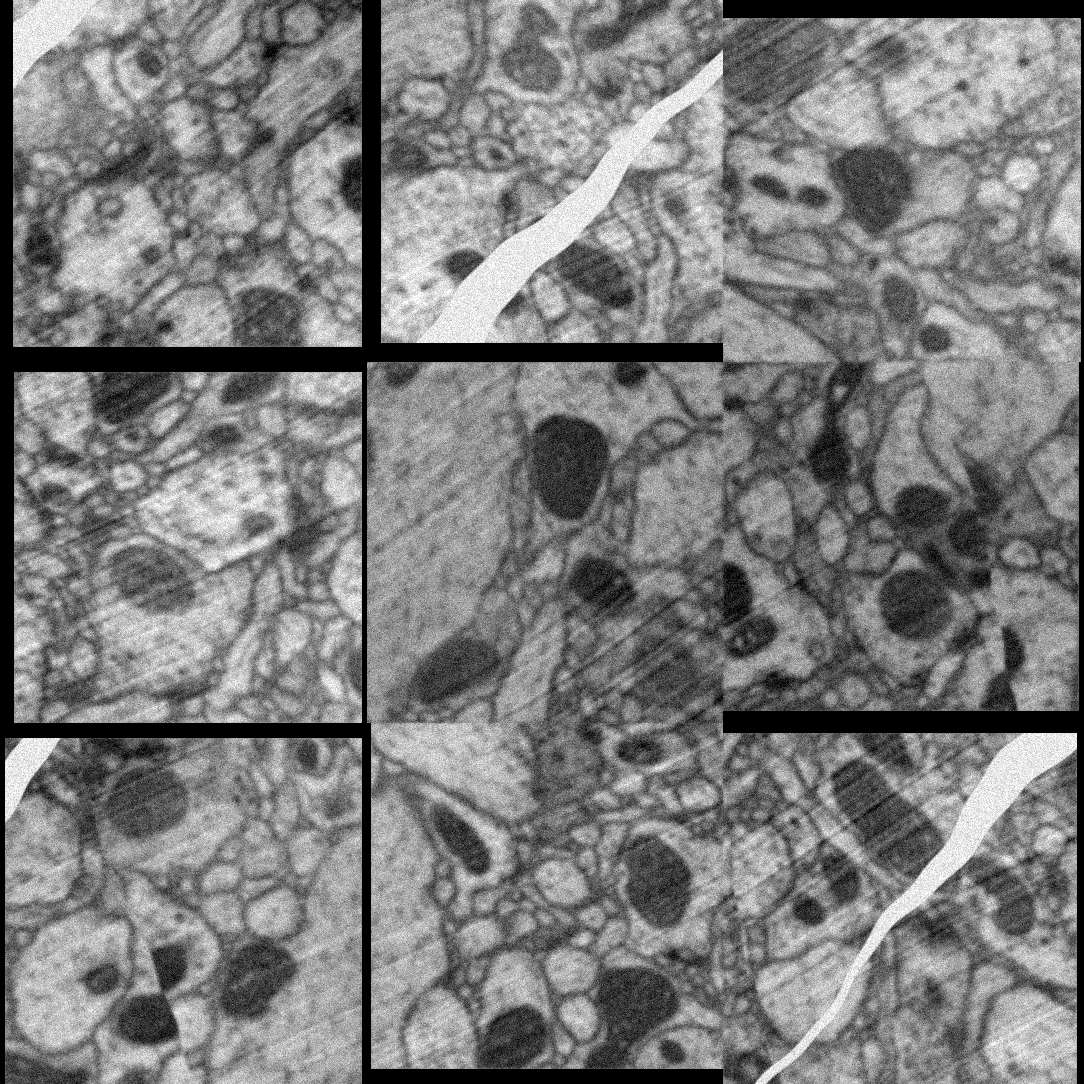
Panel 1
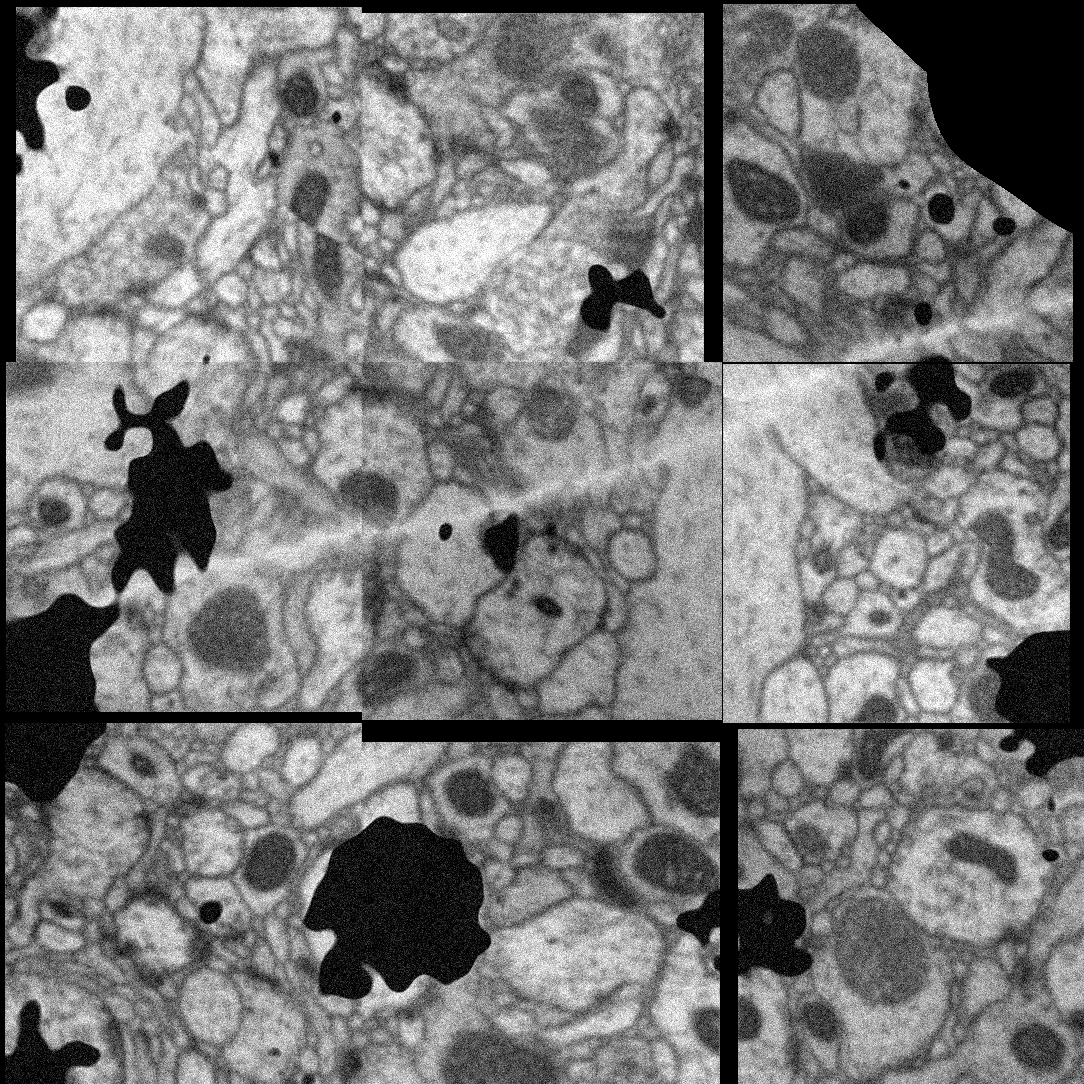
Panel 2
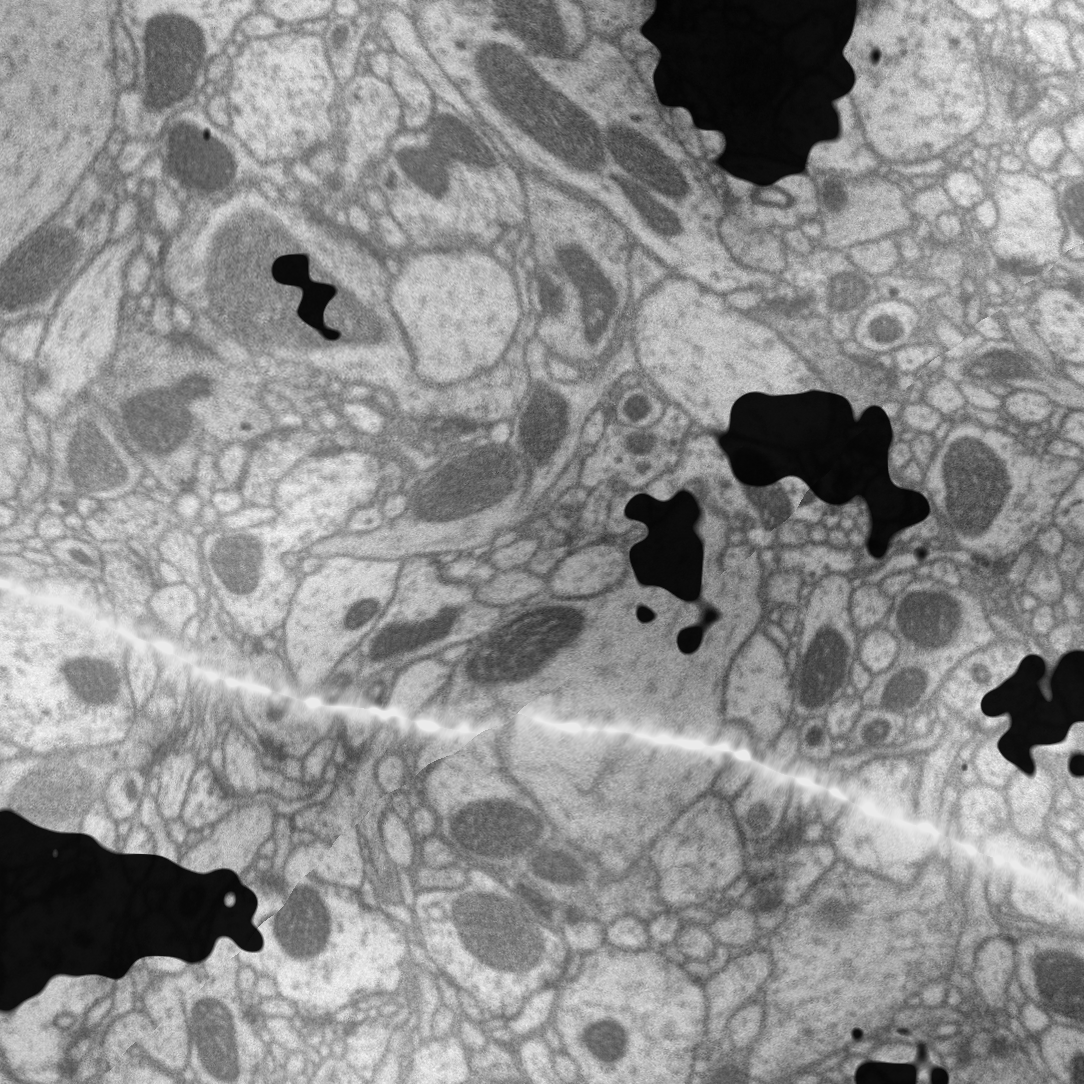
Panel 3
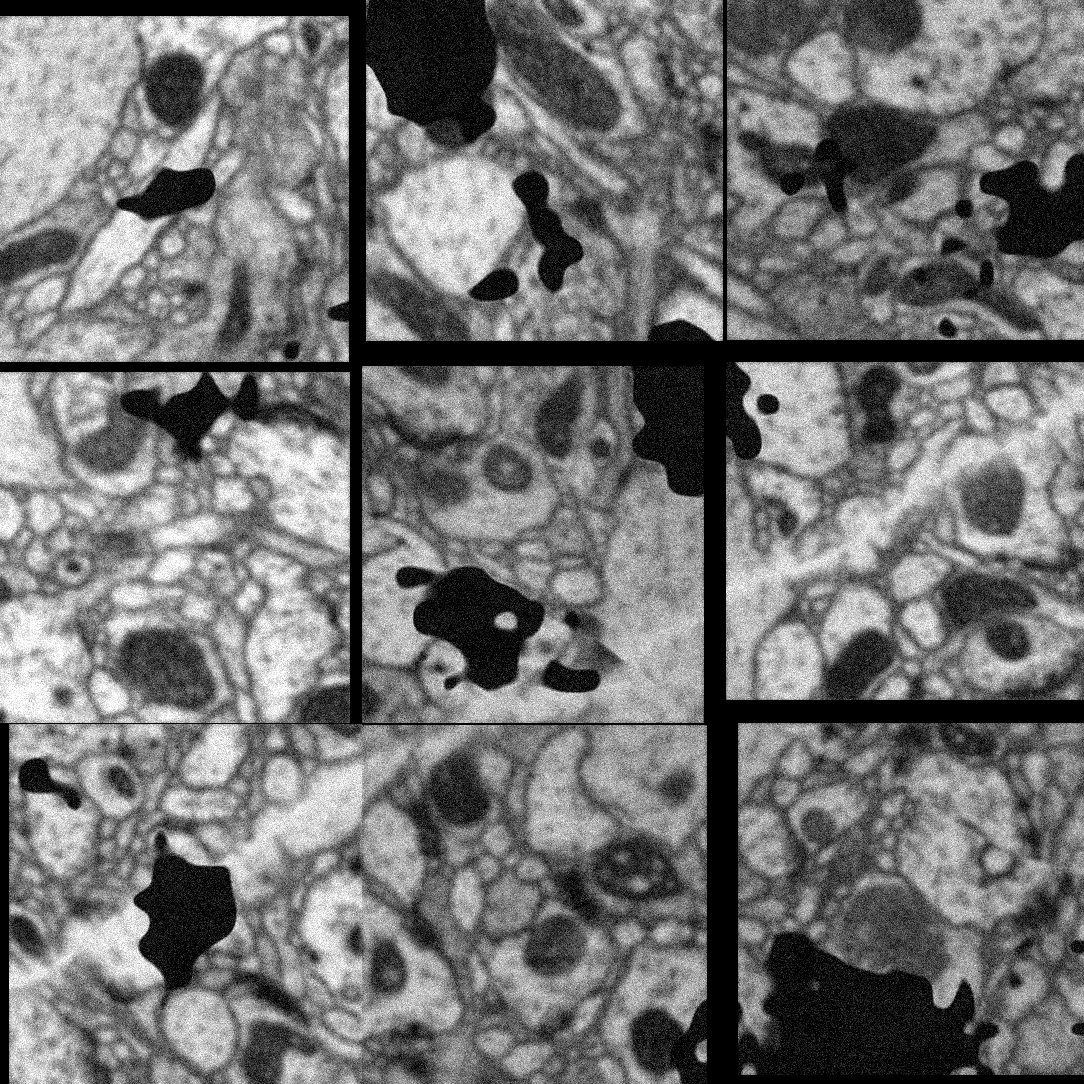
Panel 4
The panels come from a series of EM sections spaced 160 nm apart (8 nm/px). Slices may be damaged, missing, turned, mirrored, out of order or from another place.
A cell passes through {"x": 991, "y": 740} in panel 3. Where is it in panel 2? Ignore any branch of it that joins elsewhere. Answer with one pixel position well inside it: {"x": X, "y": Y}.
{"x": 1078, "y": 823}

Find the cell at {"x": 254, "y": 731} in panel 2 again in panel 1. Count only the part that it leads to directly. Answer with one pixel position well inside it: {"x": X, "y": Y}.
{"x": 211, "y": 45}

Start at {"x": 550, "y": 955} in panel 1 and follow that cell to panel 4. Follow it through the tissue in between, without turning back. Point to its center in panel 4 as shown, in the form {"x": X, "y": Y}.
{"x": 913, "y": 575}

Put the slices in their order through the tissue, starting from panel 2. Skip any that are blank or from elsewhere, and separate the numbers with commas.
2, 4, 1, 3

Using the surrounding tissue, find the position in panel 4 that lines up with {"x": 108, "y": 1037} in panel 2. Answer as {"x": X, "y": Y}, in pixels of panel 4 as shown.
{"x": 86, "y": 1059}

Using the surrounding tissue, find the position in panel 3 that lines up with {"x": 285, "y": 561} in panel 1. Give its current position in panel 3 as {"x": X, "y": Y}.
{"x": 973, "y": 877}

